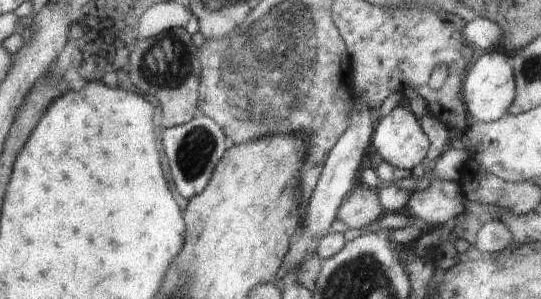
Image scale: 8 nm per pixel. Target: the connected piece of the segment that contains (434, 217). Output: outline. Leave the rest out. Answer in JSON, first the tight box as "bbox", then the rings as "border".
{"bbox":[404,170,469,226],"border":[[[429,170],[427,175],[433,182],[424,190],[410,193],[404,212],[421,218],[429,226],[444,225],[463,214],[469,202],[466,202],[459,181],[441,179],[435,170]]]}

